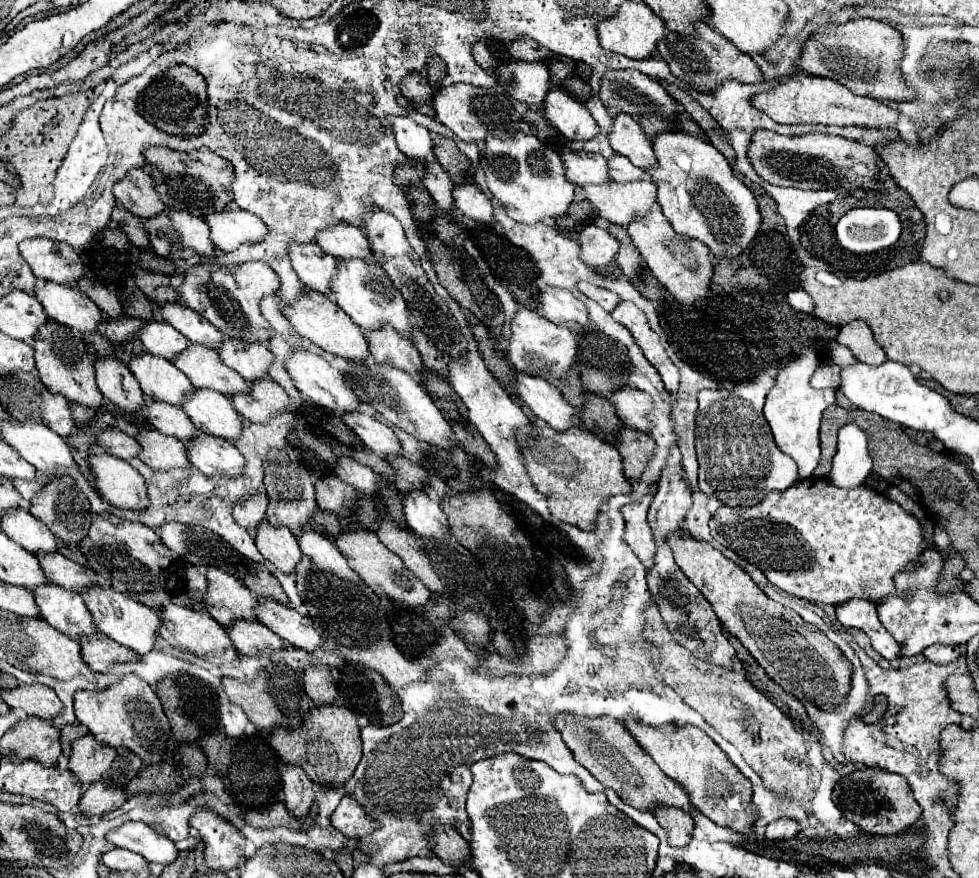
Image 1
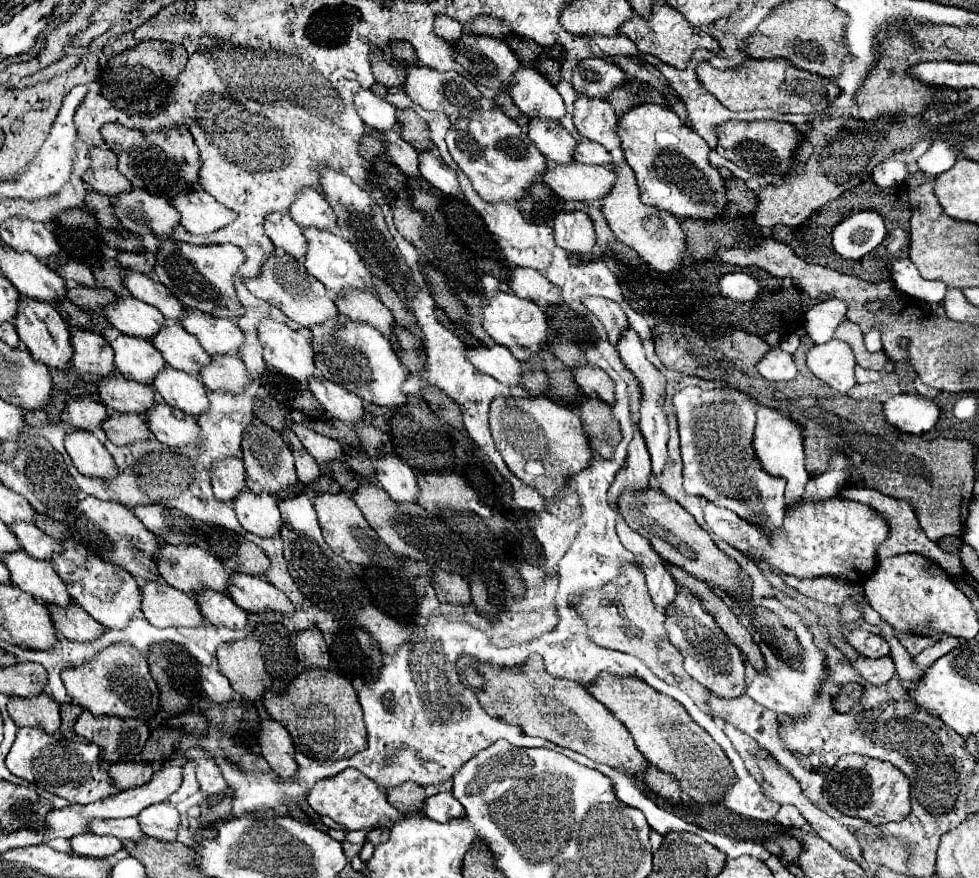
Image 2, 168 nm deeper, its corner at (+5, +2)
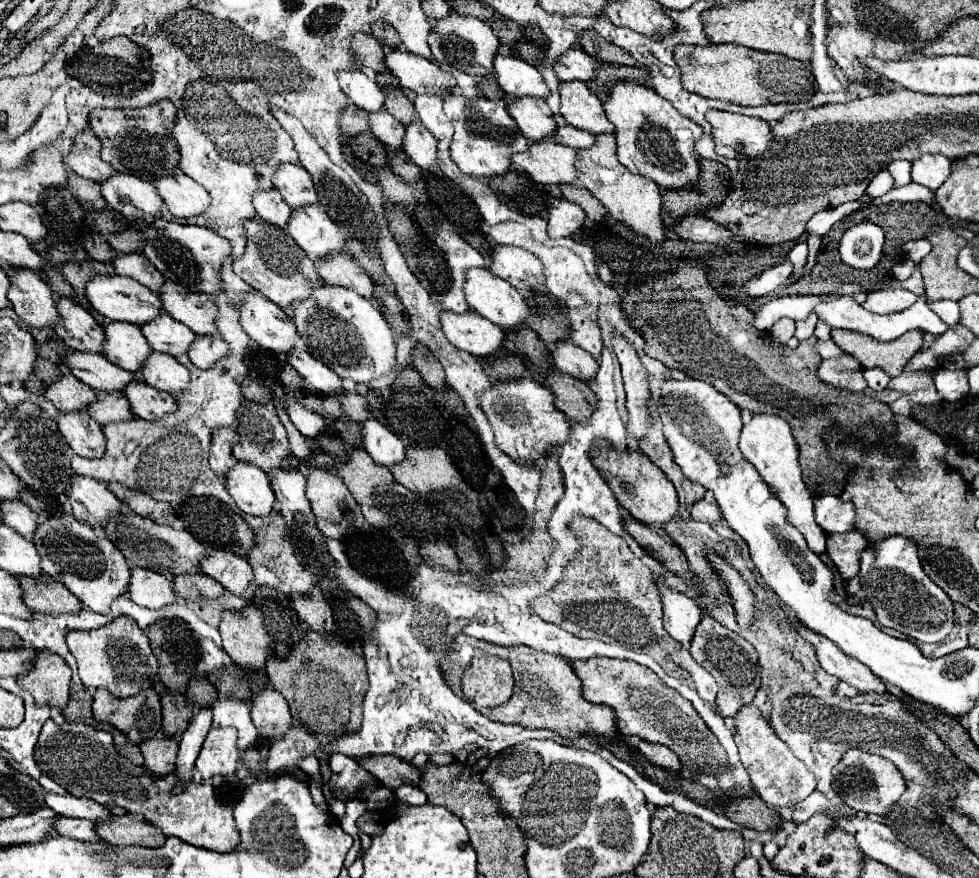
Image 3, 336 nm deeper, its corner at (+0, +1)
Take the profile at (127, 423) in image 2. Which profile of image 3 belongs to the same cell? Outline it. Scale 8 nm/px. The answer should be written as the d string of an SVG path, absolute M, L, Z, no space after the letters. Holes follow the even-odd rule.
M99 391L95 401L87 405L87 413L99 425L107 425L107 423L119 421L119 419L131 419L129 403L121 393L103 393L103 391Z

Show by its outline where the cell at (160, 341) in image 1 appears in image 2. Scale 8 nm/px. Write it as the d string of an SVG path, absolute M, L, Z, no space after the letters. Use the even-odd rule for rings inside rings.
M132 296L118 298L116 304L104 308L108 322L126 336L152 340L166 324L164 316L150 304L144 304Z

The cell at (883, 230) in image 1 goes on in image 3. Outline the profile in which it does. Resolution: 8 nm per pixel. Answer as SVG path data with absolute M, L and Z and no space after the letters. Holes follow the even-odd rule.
M861 223L845 231L838 248L841 261L853 269L873 269L883 253L883 229Z

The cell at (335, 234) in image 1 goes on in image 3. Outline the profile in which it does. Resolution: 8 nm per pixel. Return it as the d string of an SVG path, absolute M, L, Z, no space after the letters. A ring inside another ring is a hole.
M281 163L273 175L273 185L281 191L283 199L291 207L317 203L313 181L309 173L297 163Z

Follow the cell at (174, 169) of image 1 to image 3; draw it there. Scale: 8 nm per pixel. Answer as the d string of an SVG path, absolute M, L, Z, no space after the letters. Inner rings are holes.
M161 99L139 109L91 109L89 125L103 145L101 159L111 163L115 171L133 173L141 179L153 181L155 177L173 173L177 167L179 153L171 137L175 115L175 105L167 99Z

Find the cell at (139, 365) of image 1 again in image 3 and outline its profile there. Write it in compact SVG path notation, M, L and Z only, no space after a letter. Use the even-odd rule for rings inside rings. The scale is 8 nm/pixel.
M105 321L103 331L103 355L125 371L139 371L145 357L151 353L141 329L125 321Z

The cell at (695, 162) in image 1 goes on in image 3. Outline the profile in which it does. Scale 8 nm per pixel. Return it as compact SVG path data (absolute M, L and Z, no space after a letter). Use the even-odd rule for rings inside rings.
M617 81L603 101L603 111L615 125L617 159L627 169L653 179L661 189L691 187L697 181L699 163L693 155L693 143L701 137L701 127L683 117L651 87L633 81Z

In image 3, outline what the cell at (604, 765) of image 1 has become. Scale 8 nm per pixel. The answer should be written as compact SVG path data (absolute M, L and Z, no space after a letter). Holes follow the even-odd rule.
M465 633L455 635L451 645L449 657L459 657L459 647L467 645L475 649L475 655L499 655L505 657L513 667L515 677L515 689L507 703L501 707L483 707L481 713L489 717L491 721L499 723L519 723L529 729L555 729L565 737L577 735L577 733L597 733L603 737L613 737L617 727L613 721L613 709L603 705L593 705L587 699L581 697L581 683L579 677L575 677L569 661L565 661L561 655L555 653L541 653L527 645L493 645L475 637L469 637Z

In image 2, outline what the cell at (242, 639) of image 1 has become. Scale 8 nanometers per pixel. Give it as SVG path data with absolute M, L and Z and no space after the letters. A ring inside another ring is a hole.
M202 592L198 594L196 602L200 606L202 616L214 626L242 628L248 620L248 614L242 608L238 608L230 596L218 592Z

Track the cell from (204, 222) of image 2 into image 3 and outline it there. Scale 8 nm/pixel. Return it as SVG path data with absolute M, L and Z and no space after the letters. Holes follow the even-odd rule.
M175 171L167 177L157 177L153 185L165 207L181 219L201 215L211 203L209 193L181 171Z

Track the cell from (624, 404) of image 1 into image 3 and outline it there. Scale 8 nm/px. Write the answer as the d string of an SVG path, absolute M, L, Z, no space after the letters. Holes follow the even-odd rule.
M571 341L555 343L551 349L551 359L557 369L583 381L587 381L591 375L597 373L597 361Z

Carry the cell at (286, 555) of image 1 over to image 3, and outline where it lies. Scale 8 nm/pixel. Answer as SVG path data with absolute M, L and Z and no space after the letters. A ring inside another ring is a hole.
M237 461L225 473L225 487L237 507L251 515L269 515L275 503L269 477L257 465Z

